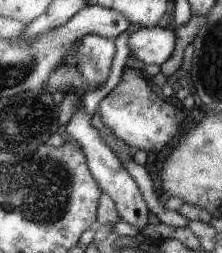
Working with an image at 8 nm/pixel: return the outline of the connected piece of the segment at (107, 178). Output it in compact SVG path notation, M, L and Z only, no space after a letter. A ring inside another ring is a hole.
M84 106L75 114L68 122L66 131L70 134L71 139L82 146L84 154L88 159L90 171L93 172L94 178L101 184L101 190L113 200L117 213L120 218L131 226L135 226L141 231L146 231L149 224L149 208L143 200L141 190L135 183L135 180L128 174L127 170L122 166L119 157L101 138L99 132L90 124L91 116L85 114Z

